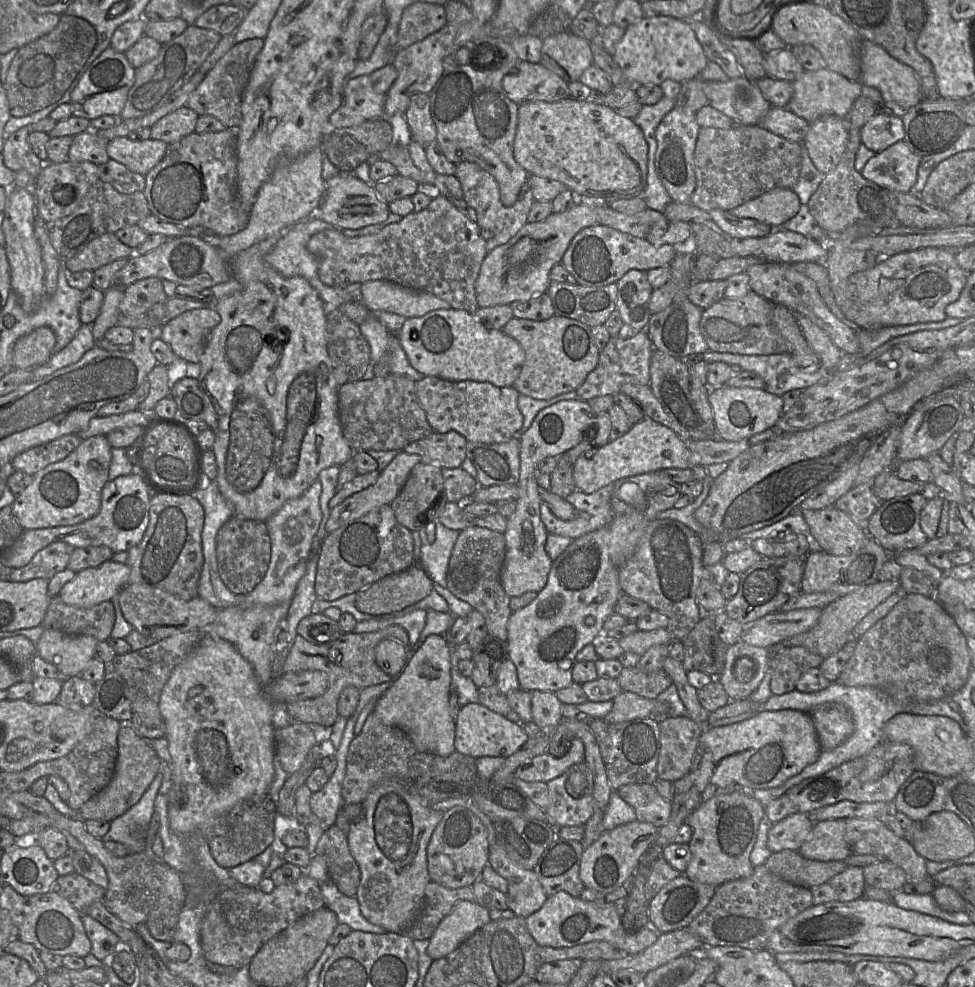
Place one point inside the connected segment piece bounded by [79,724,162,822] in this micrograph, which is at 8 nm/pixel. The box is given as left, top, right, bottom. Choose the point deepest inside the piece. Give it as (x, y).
(137, 765)

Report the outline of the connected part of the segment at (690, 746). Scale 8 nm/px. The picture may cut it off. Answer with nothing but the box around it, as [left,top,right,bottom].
[658,714,704,782]

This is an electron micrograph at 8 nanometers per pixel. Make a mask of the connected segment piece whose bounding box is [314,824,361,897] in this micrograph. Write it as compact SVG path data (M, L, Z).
M336 824L320 838L314 855L326 859L330 881L338 890L355 897L360 883L360 869L349 850L346 834Z

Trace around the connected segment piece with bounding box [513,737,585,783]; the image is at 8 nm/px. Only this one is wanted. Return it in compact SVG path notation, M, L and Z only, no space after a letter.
M574 737L572 747L566 755L556 757L547 753L536 756L518 767L513 774L513 779L547 783L562 775L573 765L584 761L584 744L579 738Z

